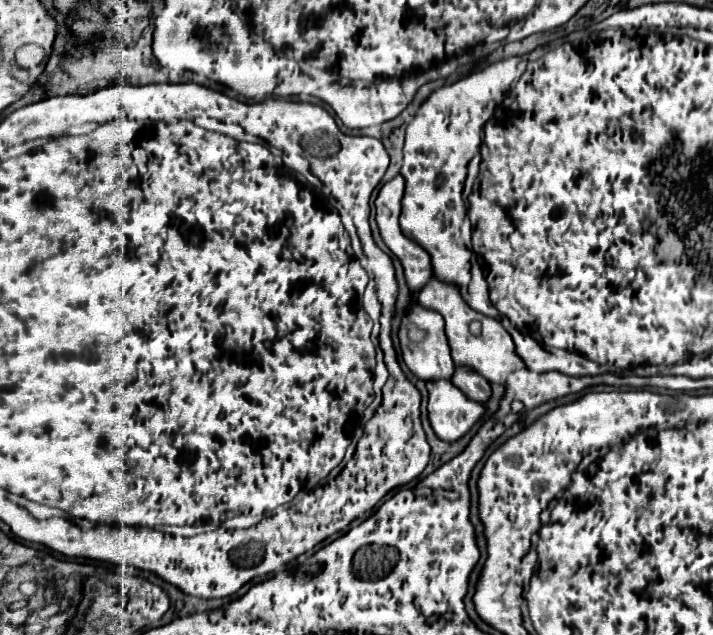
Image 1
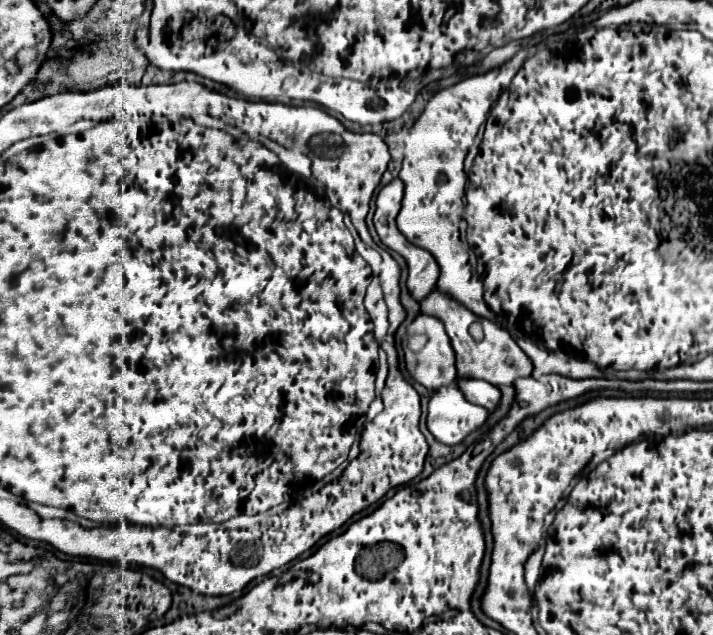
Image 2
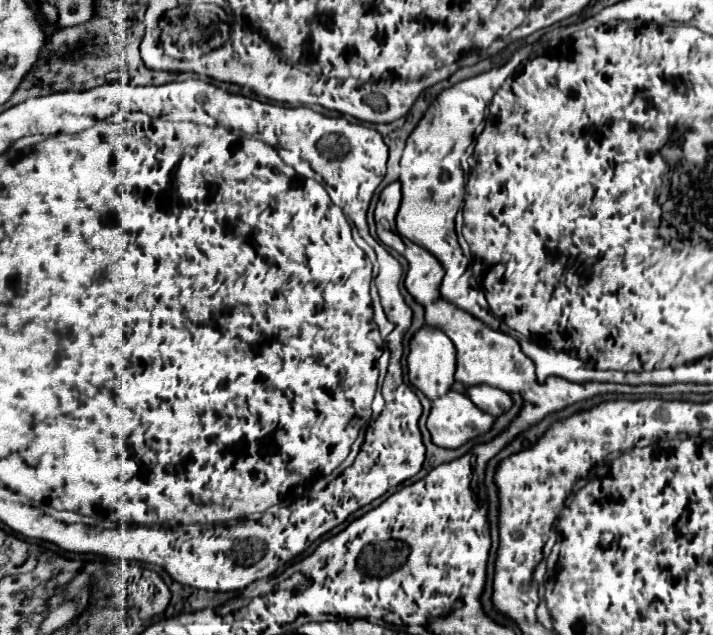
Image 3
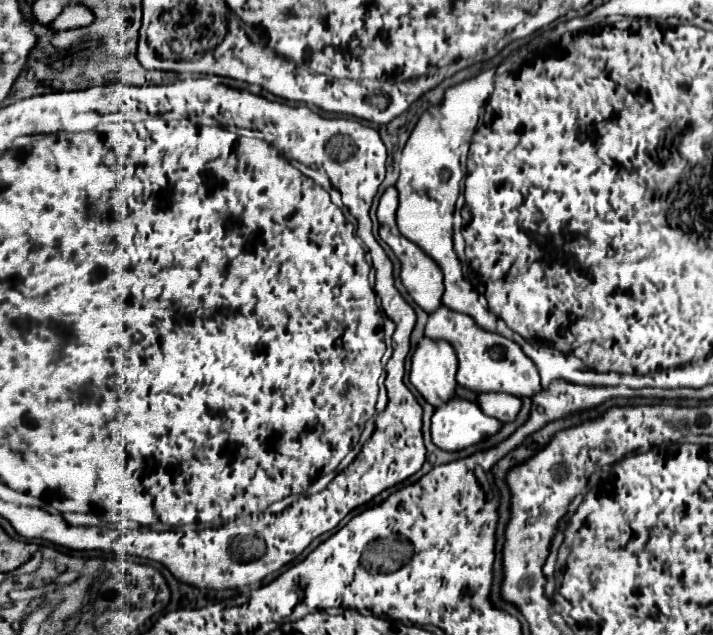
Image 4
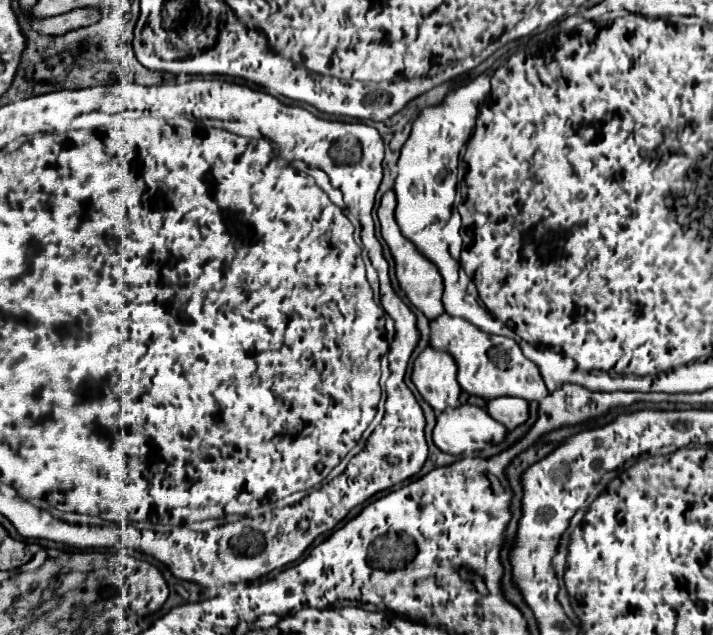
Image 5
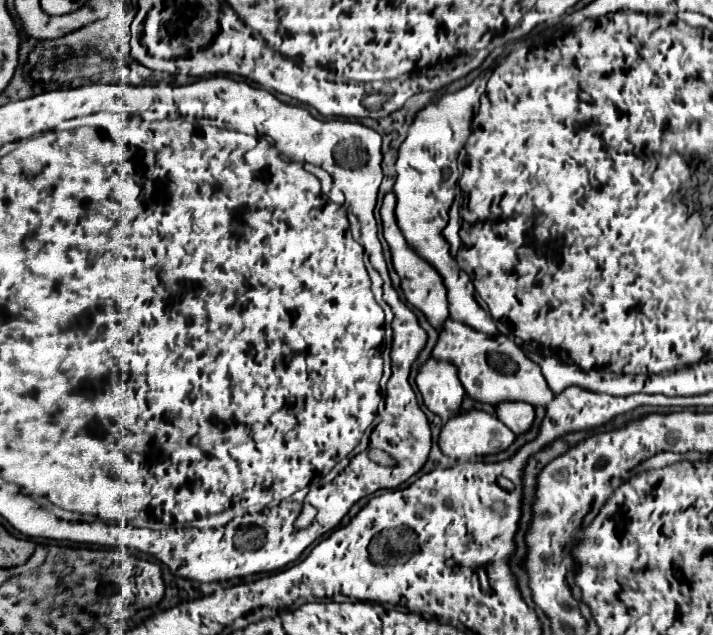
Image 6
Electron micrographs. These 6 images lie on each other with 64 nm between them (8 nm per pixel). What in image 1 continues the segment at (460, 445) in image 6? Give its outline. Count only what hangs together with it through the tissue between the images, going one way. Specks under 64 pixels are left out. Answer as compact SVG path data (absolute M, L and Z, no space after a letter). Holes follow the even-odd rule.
M430 382L428 392L428 418L444 442L460 440L484 416L484 406L468 400L450 382Z

